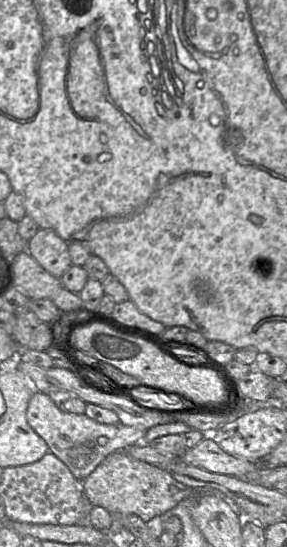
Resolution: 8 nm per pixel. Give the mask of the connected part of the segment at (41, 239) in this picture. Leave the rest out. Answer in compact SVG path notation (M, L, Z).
M39 228L27 242L27 251L49 273L57 278L72 266L68 242L50 229Z

